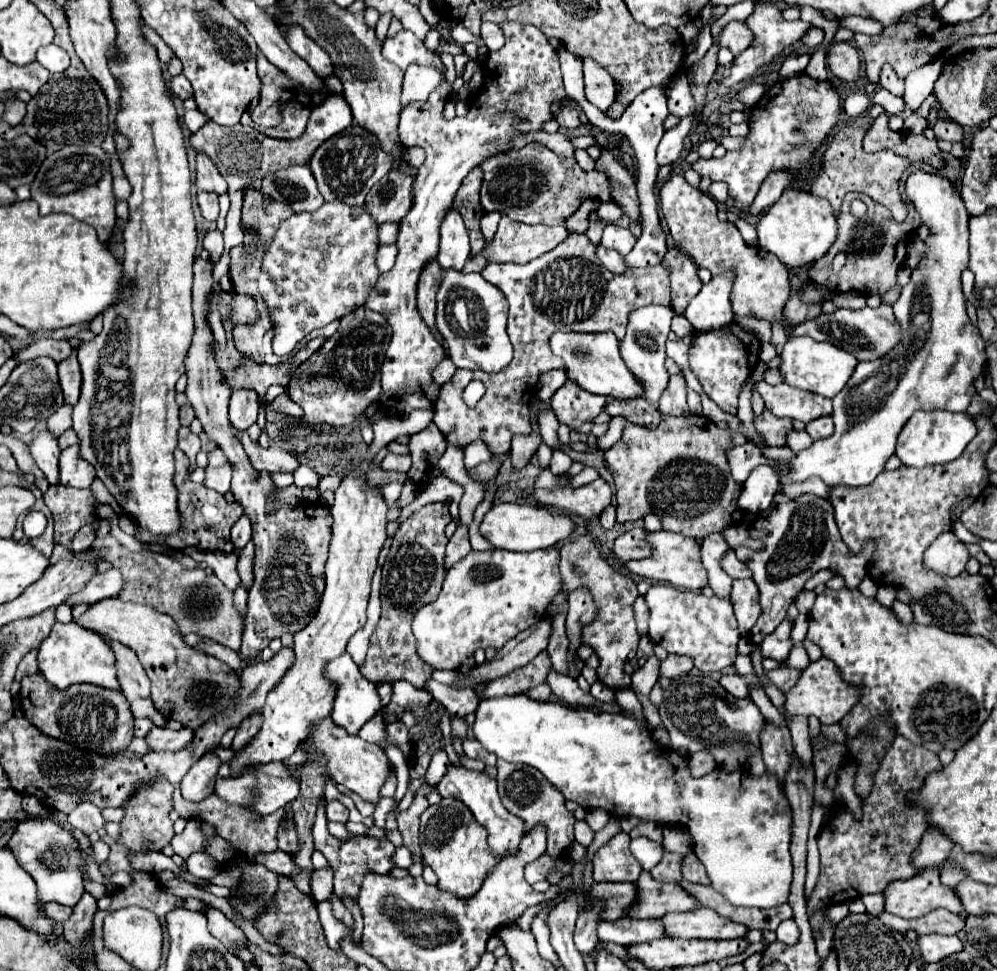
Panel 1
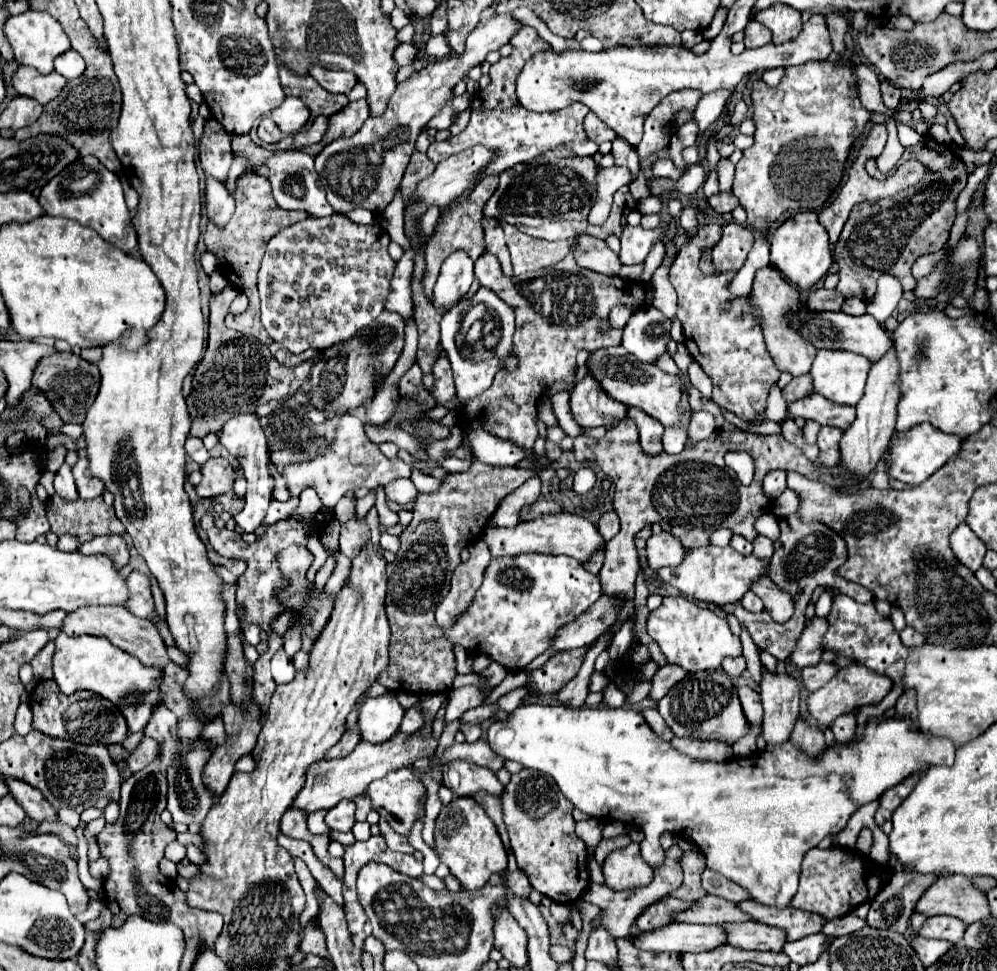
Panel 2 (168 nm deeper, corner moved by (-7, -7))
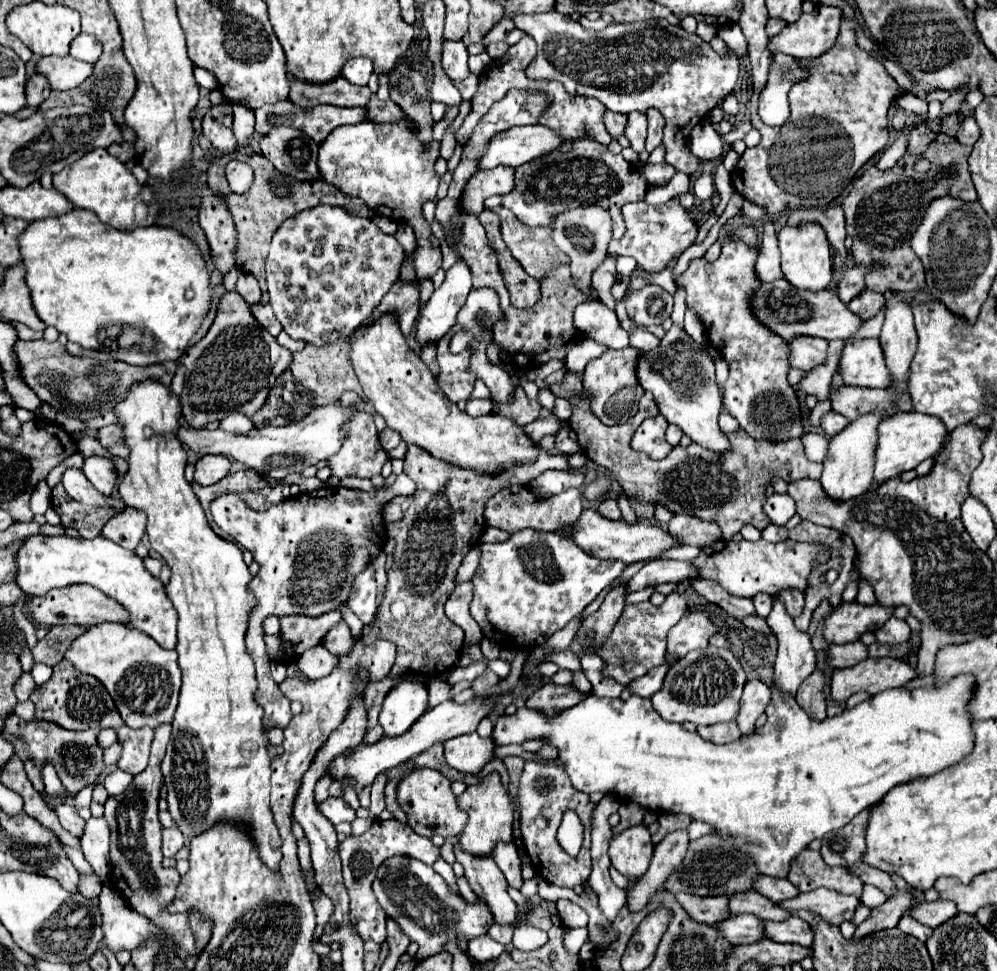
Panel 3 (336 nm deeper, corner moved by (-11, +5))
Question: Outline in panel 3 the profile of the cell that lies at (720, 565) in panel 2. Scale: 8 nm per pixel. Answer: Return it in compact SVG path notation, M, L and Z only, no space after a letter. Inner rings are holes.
M718 540L710 548L712 552L708 554L706 550L692 560L694 568L698 570L696 580L714 580L718 582L726 592L734 596L754 596L758 592L768 592L776 594L782 588L806 588L806 576L810 574L810 568L814 562L824 562L828 560L828 550L824 546L814 546L814 544L804 544L804 542L794 542L794 540L784 540L784 542L750 542L750 540L740 540L740 542L724 542Z

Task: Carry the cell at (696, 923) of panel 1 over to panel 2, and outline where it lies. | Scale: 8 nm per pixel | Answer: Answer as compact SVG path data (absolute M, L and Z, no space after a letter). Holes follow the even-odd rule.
M760 922L726 924L728 944L744 950L772 950L780 952L786 944L786 932L782 928L772 928Z

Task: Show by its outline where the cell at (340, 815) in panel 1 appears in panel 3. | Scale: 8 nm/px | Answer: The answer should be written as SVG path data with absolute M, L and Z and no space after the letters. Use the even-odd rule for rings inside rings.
M328 798L320 804L320 812L332 822L332 824L340 824L340 822L354 822L356 812L342 800L342 798Z

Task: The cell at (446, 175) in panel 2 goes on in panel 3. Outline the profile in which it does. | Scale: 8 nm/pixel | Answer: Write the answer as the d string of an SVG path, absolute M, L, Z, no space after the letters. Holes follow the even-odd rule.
M540 124L514 126L490 138L478 158L476 170L490 170L500 164L516 168L546 152L552 152L554 148L560 148L560 144L560 136L556 136L556 132L548 132L548 128Z

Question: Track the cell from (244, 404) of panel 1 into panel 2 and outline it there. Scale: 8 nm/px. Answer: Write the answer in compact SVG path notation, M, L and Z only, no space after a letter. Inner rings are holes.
M240 414L240 416L234 416L230 418L224 428L220 430L218 434L220 438L220 444L232 454L236 456L236 460L240 462L242 470L244 470L244 476L248 480L248 490L246 490L246 506L240 514L234 516L236 524L244 530L244 532L254 532L266 512L268 512L268 506L270 506L270 500L272 500L272 488L274 488L274 478L268 474L268 462L270 462L270 452L268 452L268 446L266 446L266 436L264 436L264 430L258 422L256 416L252 414Z

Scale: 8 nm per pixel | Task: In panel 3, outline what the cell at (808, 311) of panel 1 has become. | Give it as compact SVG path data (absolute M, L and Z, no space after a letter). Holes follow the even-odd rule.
M860 266L846 268L836 284L836 296L840 296L840 300L848 304L848 300L852 300L852 296L856 296L856 292L862 290L864 290L864 270Z

